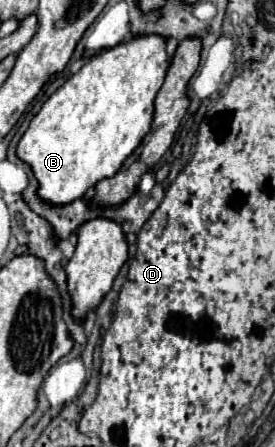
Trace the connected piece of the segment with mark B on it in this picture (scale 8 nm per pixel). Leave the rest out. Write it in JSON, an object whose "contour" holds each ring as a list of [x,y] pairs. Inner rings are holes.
{"contour":[[[133,37],[113,49],[93,55],[87,65],[71,75],[65,85],[43,103],[41,111],[31,119],[29,129],[17,145],[17,157],[31,167],[39,183],[37,195],[43,201],[51,203],[53,207],[69,205],[71,201],[81,199],[101,179],[113,177],[123,167],[125,159],[137,149],[137,145],[151,129],[153,101],[165,81],[169,67],[167,59],[167,41],[163,37]]]}

